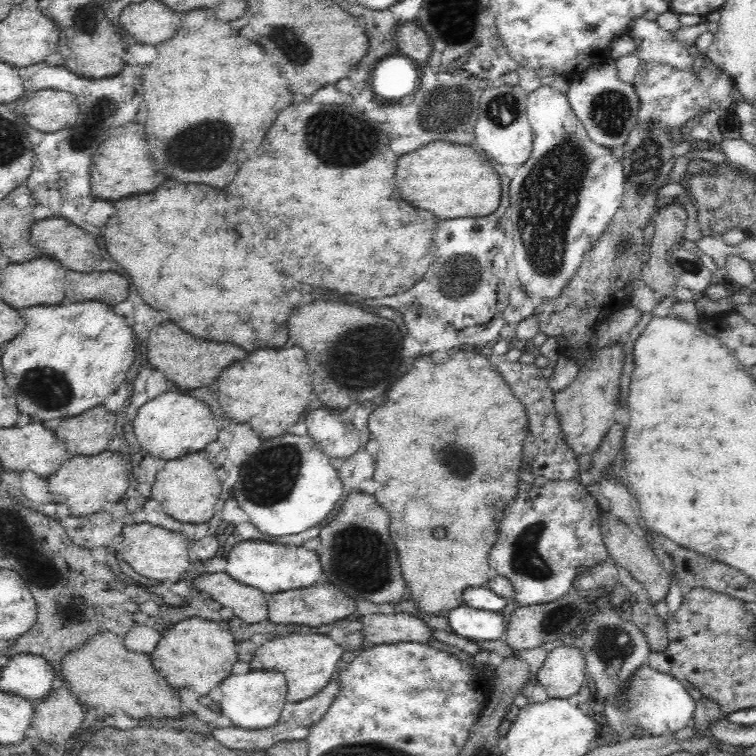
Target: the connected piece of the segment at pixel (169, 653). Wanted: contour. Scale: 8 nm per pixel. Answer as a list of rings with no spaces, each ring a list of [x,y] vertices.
[[[192,617],[161,631],[160,642],[150,654],[156,672],[174,689],[192,689],[206,696],[210,689],[226,680],[238,662],[237,644],[223,623]]]

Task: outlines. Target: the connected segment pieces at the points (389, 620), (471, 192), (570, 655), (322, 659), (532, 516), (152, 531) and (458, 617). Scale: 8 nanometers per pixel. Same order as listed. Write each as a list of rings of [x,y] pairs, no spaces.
[[[373,613],[361,618],[365,641],[370,646],[384,644],[398,644],[405,642],[416,642],[427,644],[436,639],[434,628],[429,628],[423,620],[408,613],[392,613],[384,615]]]
[[[430,142],[424,148],[402,156],[396,166],[396,186],[404,200],[414,204],[416,208],[430,210],[434,216],[438,216],[442,220],[488,216],[498,208],[501,198],[500,180],[498,173],[494,172],[494,168],[480,154],[472,152],[468,145],[458,146],[452,142]]]
[[[558,643],[554,650],[548,651],[543,666],[537,672],[537,679],[546,689],[549,699],[568,699],[582,686],[590,683],[585,656],[579,644],[574,647],[566,647]]]
[[[290,633],[276,640],[270,638],[266,644],[256,649],[254,658],[250,661],[250,670],[282,672],[287,682],[286,702],[297,703],[314,696],[328,684],[331,676],[336,672],[343,651],[343,648],[338,646],[330,636]]]
[[[580,475],[567,481],[548,481],[541,487],[530,488],[529,492],[520,491],[499,522],[497,543],[489,552],[492,574],[510,580],[513,598],[520,607],[546,604],[562,598],[572,588],[580,568],[592,568],[609,559],[600,535],[600,512],[599,504],[582,485]]]
[[[130,521],[121,530],[117,551],[122,556],[122,560],[125,560],[140,576],[177,583],[191,565],[192,560],[188,556],[188,547],[191,543],[180,531],[172,532],[162,527],[152,526],[148,522],[136,524]]]
[[[460,605],[448,610],[446,619],[452,632],[469,641],[497,640],[505,634],[504,620],[500,612]]]

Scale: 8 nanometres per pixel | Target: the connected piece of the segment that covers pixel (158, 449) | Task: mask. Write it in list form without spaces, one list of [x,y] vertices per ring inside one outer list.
[[[166,392],[158,398],[146,402],[139,408],[134,420],[134,434],[148,454],[164,460],[174,460],[205,448],[218,438],[218,428],[214,424],[214,414],[200,400],[184,396],[178,392]]]

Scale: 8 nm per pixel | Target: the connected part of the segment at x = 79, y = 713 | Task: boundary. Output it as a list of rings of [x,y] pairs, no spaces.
[[[65,684],[60,689],[52,689],[45,701],[32,703],[35,711],[31,727],[46,743],[58,745],[54,740],[56,736],[67,741],[84,722],[83,705],[76,701]]]

